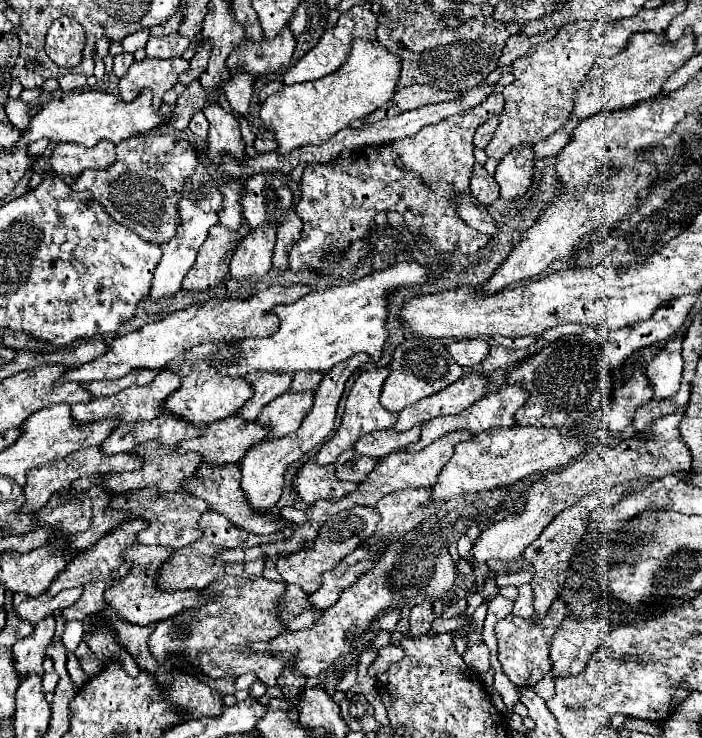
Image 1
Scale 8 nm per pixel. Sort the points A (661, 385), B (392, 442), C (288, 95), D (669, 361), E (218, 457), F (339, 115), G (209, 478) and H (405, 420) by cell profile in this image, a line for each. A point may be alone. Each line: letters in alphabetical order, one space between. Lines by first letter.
A D
B
C F
E
G
H

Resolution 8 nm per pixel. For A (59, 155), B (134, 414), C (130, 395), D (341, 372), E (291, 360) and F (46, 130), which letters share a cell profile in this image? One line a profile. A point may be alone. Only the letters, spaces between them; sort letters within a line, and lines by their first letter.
A
B C
D
E
F

